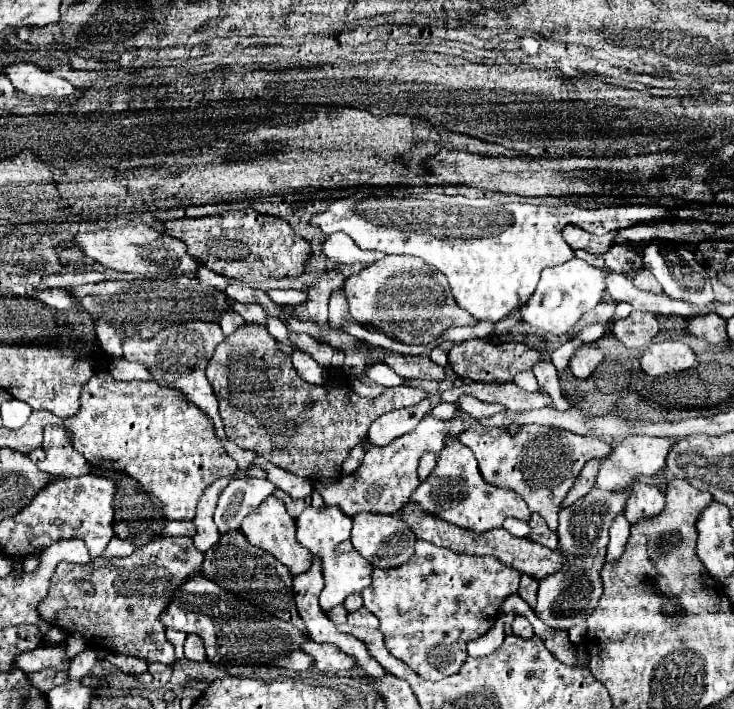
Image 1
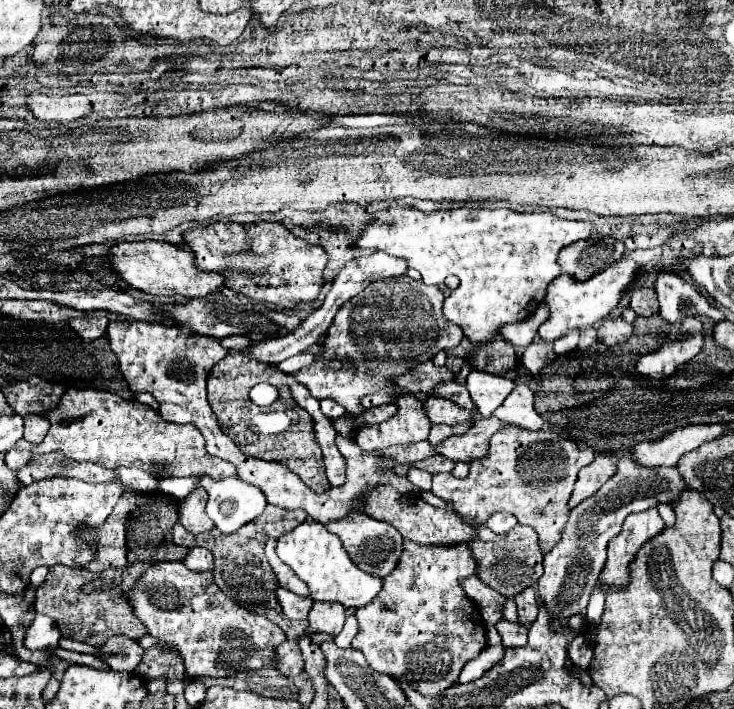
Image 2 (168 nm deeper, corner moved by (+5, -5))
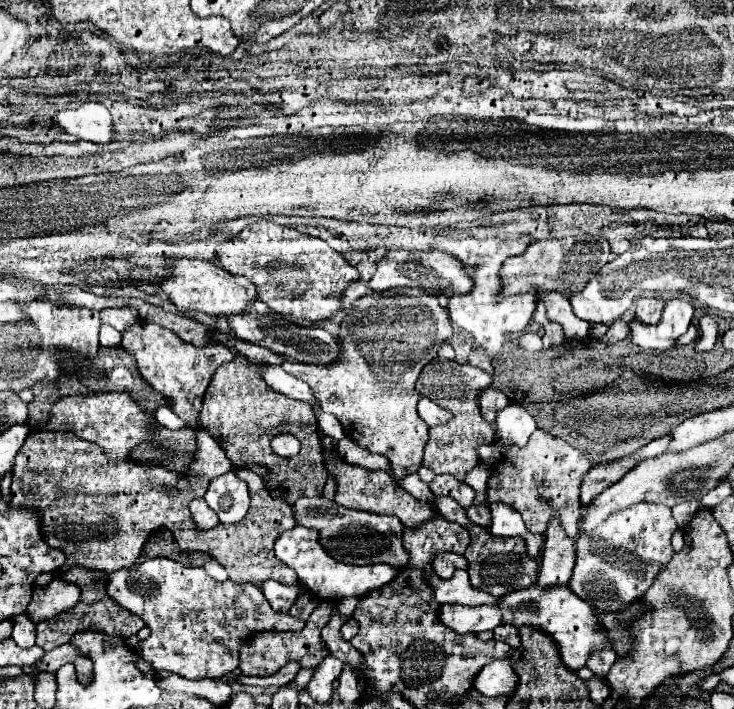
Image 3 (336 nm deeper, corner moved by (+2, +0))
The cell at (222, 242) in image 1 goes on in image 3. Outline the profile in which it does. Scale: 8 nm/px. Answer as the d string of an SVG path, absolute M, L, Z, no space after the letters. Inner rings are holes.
M268 219L248 225L238 237L220 245L218 261L232 275L244 275L258 287L260 301L272 311L318 323L332 317L328 301L340 299L346 287L360 279L358 271L330 245L318 237L302 235L290 227L282 227Z

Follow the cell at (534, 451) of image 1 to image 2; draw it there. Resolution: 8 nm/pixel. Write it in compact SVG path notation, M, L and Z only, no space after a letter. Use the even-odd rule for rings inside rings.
M503 428L491 436L489 452L485 456L469 462L469 476L465 480L453 480L453 478L445 480L445 474L435 474L431 492L447 502L453 502L457 514L461 514L477 524L485 524L495 512L513 514L519 520L519 524L525 524L525 526L531 526L537 530L543 554L547 554L547 550L551 550L559 542L563 524L567 522L567 512L569 512L567 500L573 492L577 472L583 466L591 464L593 460L595 460L595 452L591 448L583 450L575 442L571 442L551 430L529 432L529 430L521 430L521 428Z

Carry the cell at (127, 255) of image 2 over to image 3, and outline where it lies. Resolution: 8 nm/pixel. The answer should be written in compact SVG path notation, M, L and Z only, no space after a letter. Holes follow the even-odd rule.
M176 259L174 265L170 267L170 273L166 273L164 291L182 315L196 313L204 313L208 317L244 315L252 311L252 305L258 299L254 283L250 283L246 277L236 277L224 271L222 267L200 259Z

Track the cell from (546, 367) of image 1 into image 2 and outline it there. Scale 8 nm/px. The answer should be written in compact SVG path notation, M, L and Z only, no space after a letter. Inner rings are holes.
M619 458L617 460L617 474L613 478L609 478L593 496L589 496L587 500L583 500L579 506L575 506L569 512L569 520L561 532L561 540L553 546L551 552L545 554L545 560L543 560L545 574L537 580L537 594L539 594L539 600L543 602L543 606L547 608L547 612L553 614L559 622L567 622L575 614L585 614L589 596L591 596L593 588L597 586L599 572L603 570L605 560L607 560L607 544L613 536L619 534L623 520L631 512L641 512L641 510L657 506L657 502L669 502L671 504L671 500L683 488L685 488L685 484L679 478L679 472L675 466L671 466L671 468L639 468L637 464L633 464L633 460Z

